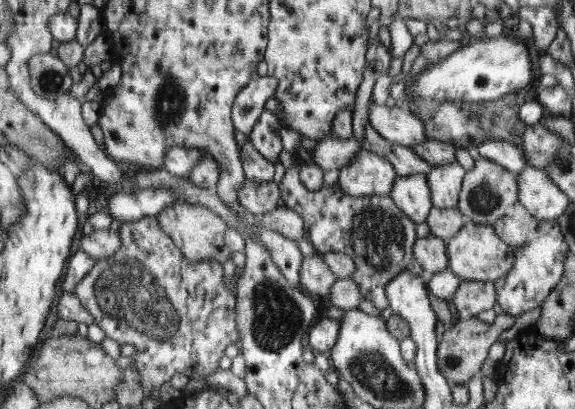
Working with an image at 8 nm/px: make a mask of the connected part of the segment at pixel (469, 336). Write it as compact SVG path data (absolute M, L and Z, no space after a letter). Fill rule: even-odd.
M503 312L497 315L493 323L486 323L473 316L461 319L459 322L446 329L442 343L439 344L438 365L444 376L449 377L449 385L463 385L469 383L479 373L483 361L487 359L489 347L499 340L501 332L513 325L513 315Z

